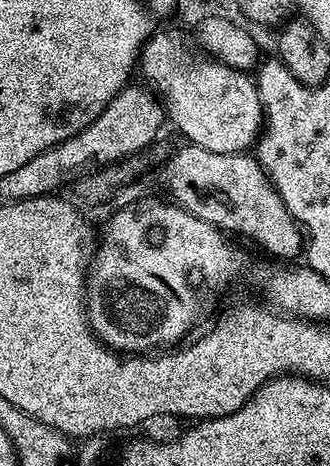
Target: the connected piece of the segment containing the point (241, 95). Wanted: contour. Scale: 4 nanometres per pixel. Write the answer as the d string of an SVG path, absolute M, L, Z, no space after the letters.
M153 29L144 47L140 50L138 74L145 78L143 81L163 102L167 121L171 125L172 122L176 125L176 130L184 137L185 143L198 148L206 148L206 152L243 154L251 151L264 125L264 109L255 81L245 71L227 66L225 62L215 60L200 62L201 55L195 49L193 50L188 47L187 40L178 31Z

